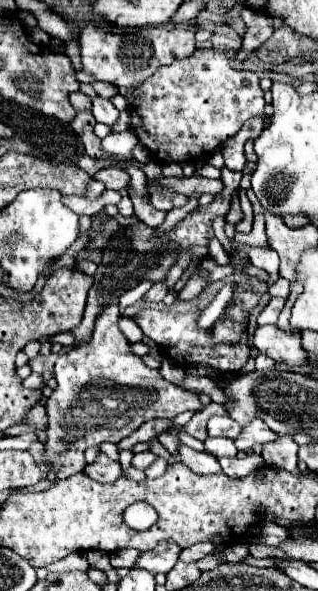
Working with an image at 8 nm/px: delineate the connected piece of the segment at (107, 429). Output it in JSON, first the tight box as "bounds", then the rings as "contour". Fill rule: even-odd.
{"bounds":[44,303,202,479],"contour":[[[118,303],[104,307],[96,319],[92,337],[86,343],[72,347],[68,353],[62,353],[56,361],[54,377],[58,387],[46,401],[48,439],[44,457],[58,479],[84,471],[84,451],[88,447],[98,447],[104,441],[118,443],[148,419],[174,419],[184,411],[202,409],[196,393],[172,385],[158,369],[146,367],[138,355],[128,351],[130,343],[120,333],[118,319]]]}

